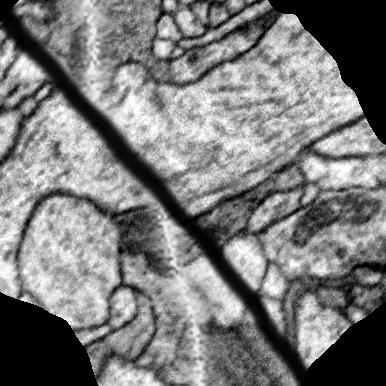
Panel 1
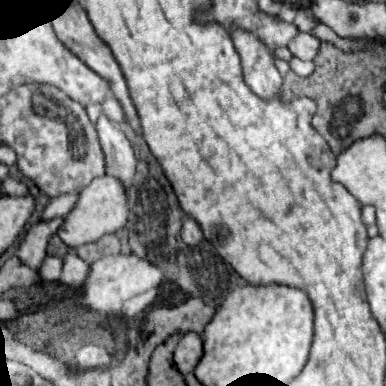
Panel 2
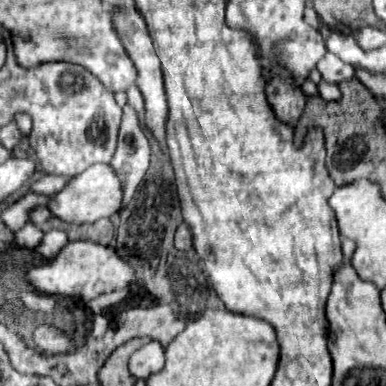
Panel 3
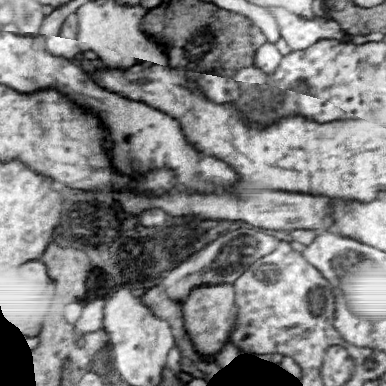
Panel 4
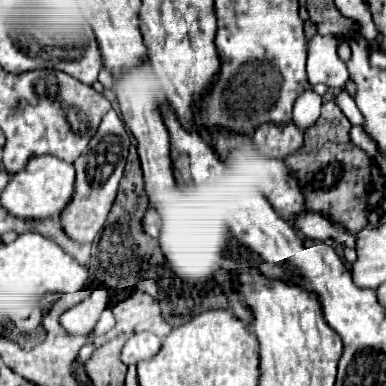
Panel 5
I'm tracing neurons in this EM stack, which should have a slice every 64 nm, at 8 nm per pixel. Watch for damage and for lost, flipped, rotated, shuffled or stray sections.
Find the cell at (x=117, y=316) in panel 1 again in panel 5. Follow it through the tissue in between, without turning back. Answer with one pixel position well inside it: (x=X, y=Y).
(x=141, y=347)

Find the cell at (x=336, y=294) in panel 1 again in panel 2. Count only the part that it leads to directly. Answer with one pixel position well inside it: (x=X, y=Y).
(x=13, y=187)

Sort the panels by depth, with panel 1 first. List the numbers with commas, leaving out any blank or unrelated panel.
1, 2, 3, 4, 5

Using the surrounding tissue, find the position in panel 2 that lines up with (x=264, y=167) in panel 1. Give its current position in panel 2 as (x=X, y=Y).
(x=147, y=115)

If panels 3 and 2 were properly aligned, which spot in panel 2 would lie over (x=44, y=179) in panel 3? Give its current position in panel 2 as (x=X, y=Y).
(x=39, y=209)

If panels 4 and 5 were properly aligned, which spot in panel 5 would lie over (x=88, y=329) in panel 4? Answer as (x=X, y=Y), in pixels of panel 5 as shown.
(x=85, y=306)

